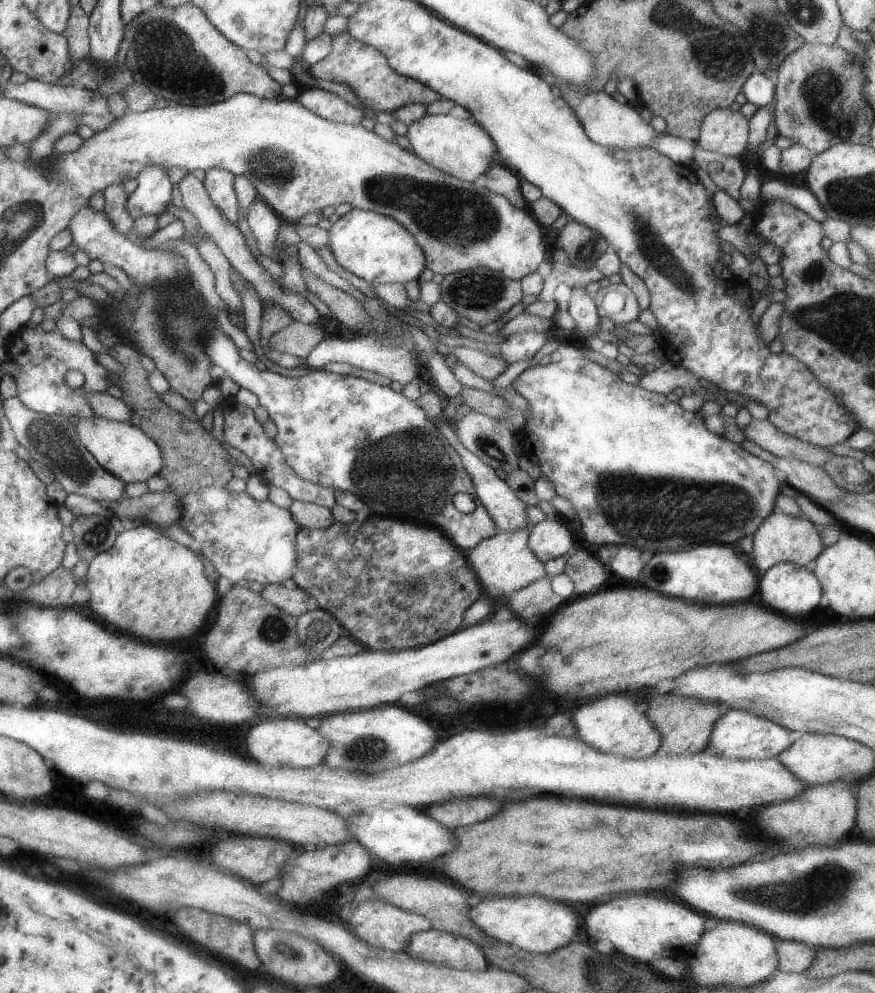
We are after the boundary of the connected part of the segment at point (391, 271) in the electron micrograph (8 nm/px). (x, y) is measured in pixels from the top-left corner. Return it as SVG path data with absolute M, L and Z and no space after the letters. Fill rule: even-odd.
M352 208L340 216L328 231L327 244L341 268L371 285L419 281L419 274L426 268L423 251L413 236L396 220L373 211Z

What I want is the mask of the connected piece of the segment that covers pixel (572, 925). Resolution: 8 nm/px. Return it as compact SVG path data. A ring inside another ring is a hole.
M537 896L487 897L468 908L469 920L487 936L530 953L549 954L573 942L577 932L575 905Z

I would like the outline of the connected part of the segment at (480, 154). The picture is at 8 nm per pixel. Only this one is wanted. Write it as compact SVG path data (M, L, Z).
M425 115L417 122L408 124L406 137L413 152L441 172L459 180L472 183L480 174L486 174L496 153L490 136L475 120L463 120L451 115Z

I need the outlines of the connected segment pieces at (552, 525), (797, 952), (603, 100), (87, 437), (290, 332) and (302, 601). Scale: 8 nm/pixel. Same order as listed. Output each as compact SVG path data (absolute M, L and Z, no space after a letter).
M547 518L531 525L527 546L543 564L558 556L571 553L576 547L569 530L556 518Z
M774 939L775 952L778 958L777 970L784 973L801 974L814 959L816 949L797 941Z
M603 91L587 93L572 102L573 112L577 120L581 123L585 134L594 142L609 148L641 148L649 147L650 140L659 135L651 128L650 123L645 123L639 114L625 104L617 103Z
M103 417L79 419L74 422L75 432L86 451L93 456L100 467L125 485L131 482L145 483L147 478L157 476L160 472L161 464L164 463L160 448L151 437L131 422L112 421Z
M293 320L289 326L275 331L269 337L267 347L305 360L309 351L323 339L324 334L319 325Z
M278 584L263 585L263 589L259 593L269 604L280 608L283 612L291 615L295 619L307 611L307 597L305 591L299 590L299 587L287 588Z

